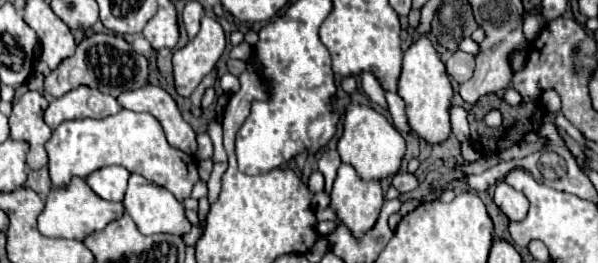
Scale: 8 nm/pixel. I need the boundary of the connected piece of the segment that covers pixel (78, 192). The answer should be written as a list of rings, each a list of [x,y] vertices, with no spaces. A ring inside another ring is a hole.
[[[75,177],[67,189],[53,189],[51,199],[47,199],[43,213],[39,215],[39,231],[47,237],[61,239],[77,239],[83,241],[87,235],[95,231],[103,231],[109,223],[123,217],[125,205],[115,201],[105,201],[87,185],[85,179]]]

